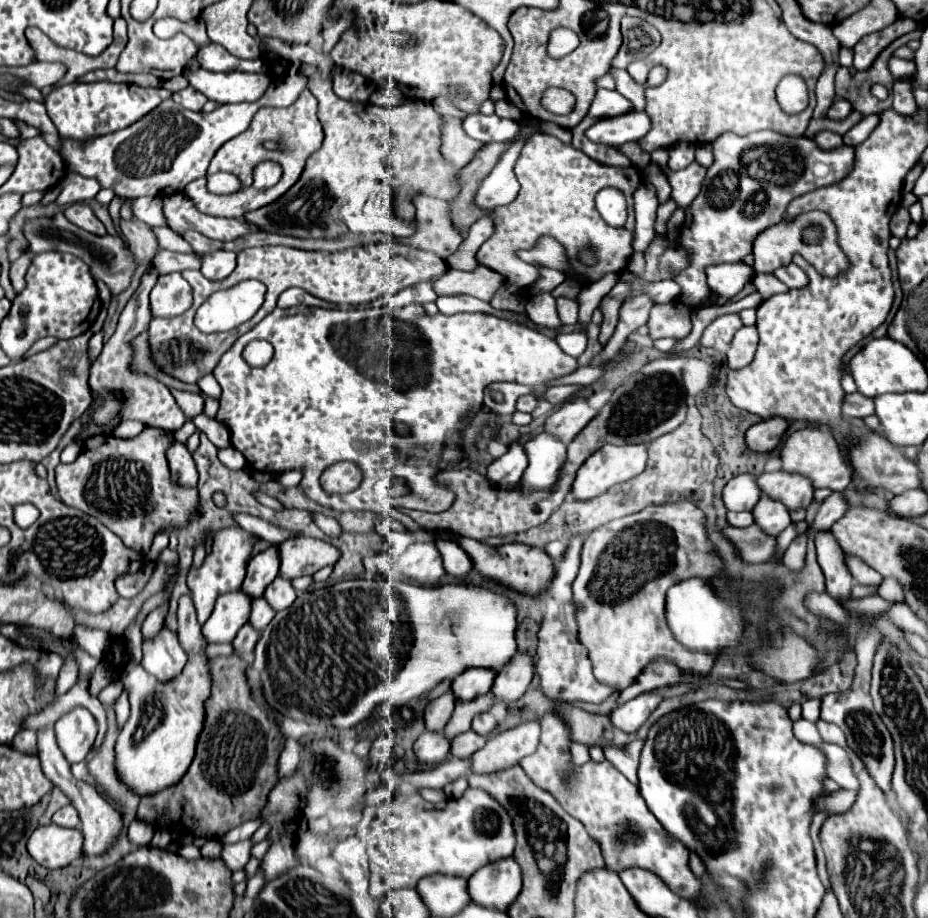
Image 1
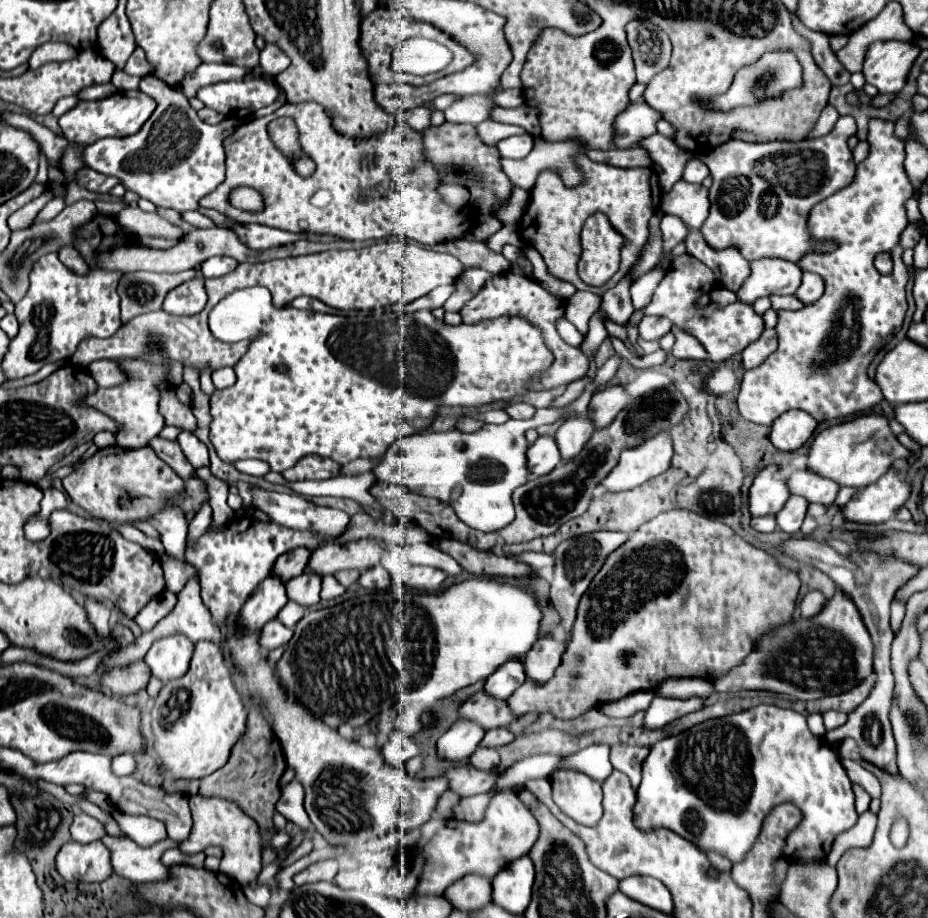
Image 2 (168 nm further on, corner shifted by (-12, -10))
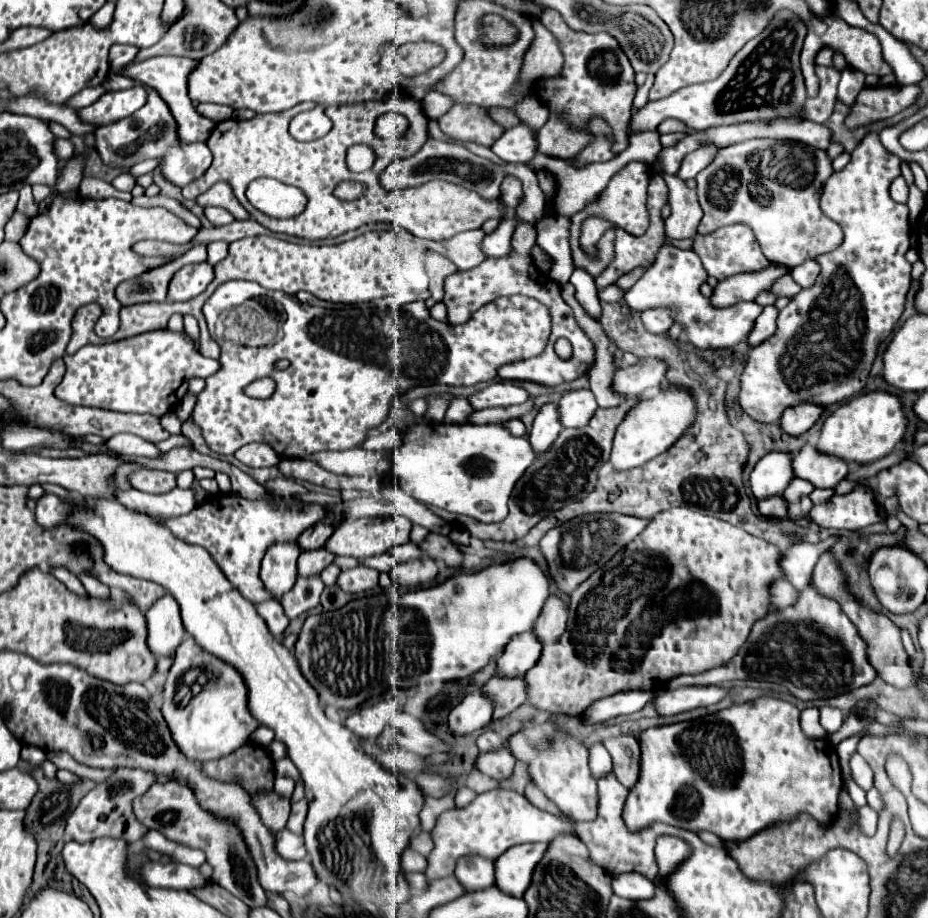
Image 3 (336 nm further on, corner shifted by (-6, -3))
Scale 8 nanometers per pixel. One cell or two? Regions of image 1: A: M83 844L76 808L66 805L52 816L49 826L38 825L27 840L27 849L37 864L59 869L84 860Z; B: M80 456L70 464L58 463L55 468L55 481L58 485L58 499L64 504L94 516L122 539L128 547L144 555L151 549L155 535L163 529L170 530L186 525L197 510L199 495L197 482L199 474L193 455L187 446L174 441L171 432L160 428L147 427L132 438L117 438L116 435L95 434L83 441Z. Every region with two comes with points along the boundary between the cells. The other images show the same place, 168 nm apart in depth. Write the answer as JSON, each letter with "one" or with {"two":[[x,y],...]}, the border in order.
{"A":{"two":[[52,823],[62,827],[80,829]]},"B":{"two":[[175,441],[165,450],[170,476],[179,484],[196,487]]}}

